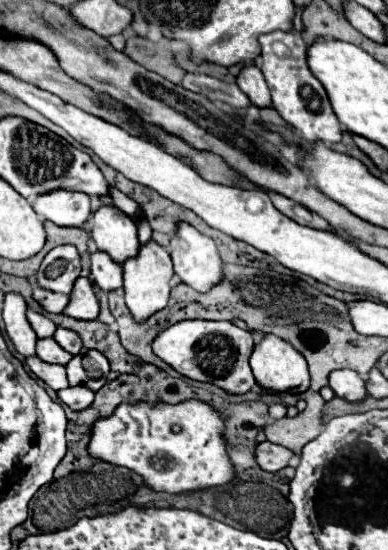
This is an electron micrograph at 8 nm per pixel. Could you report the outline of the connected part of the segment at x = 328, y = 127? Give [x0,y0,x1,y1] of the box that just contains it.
[260,30,342,144]

